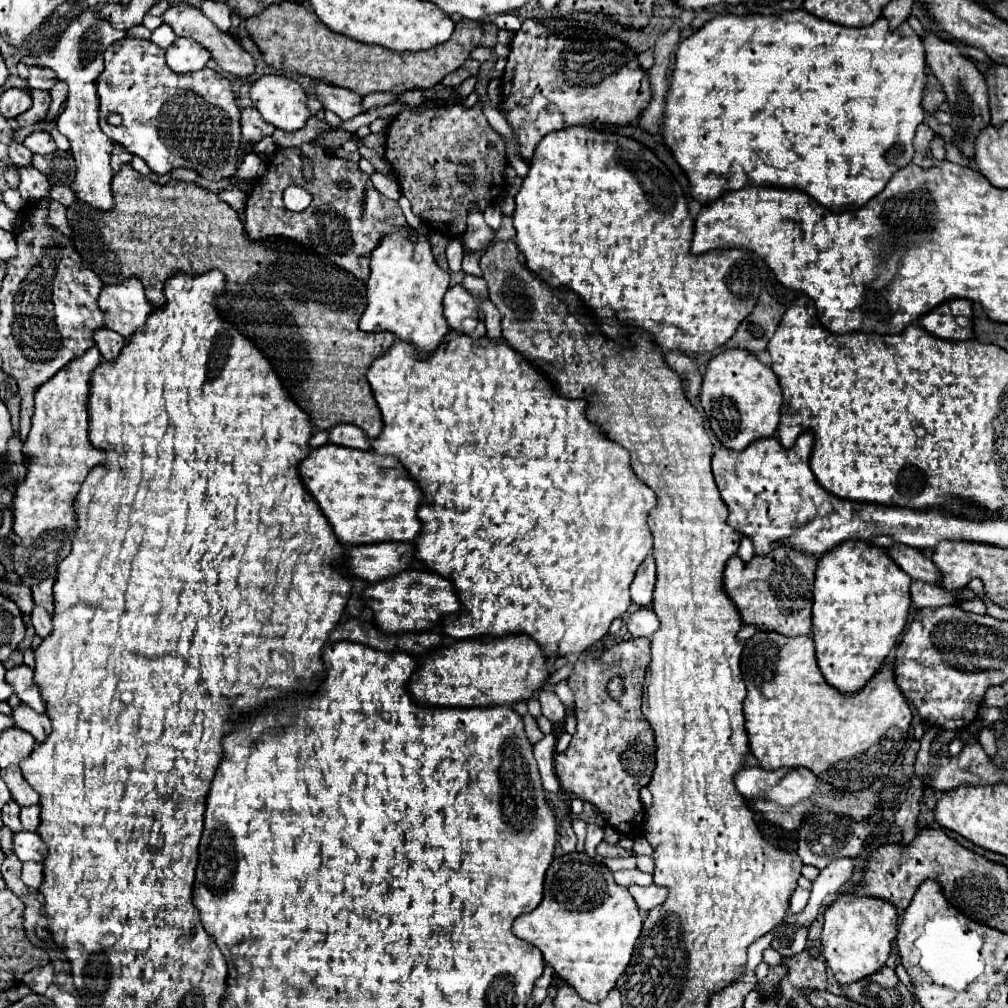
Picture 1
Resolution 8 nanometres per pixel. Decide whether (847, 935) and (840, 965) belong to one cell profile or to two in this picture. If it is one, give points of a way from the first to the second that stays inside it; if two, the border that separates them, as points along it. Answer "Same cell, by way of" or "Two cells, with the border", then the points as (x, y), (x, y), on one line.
Same cell, by way of (847, 951)

